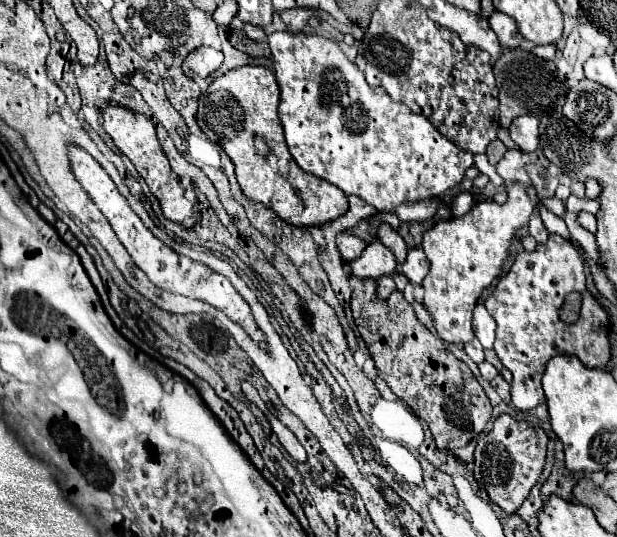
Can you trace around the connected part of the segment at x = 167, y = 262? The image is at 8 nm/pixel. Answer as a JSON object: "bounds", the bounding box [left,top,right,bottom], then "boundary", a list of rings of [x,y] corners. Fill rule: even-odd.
{"bounds":[69,147,263,345],"boundary":[[[71,147],[69,151],[71,157],[71,169],[75,173],[75,177],[79,179],[79,183],[83,185],[83,189],[87,189],[87,193],[91,195],[91,199],[99,205],[99,209],[103,211],[103,215],[109,219],[113,231],[117,233],[119,241],[123,243],[123,247],[127,249],[127,253],[133,257],[135,265],[149,277],[149,281],[153,285],[157,285],[159,289],[171,291],[171,293],[179,293],[185,297],[193,297],[193,299],[201,299],[207,301],[211,305],[215,305],[217,309],[221,309],[223,313],[227,313],[227,317],[231,317],[233,321],[241,323],[251,337],[263,345],[263,335],[259,333],[253,317],[251,317],[251,309],[245,305],[243,297],[233,289],[233,285],[219,273],[211,271],[207,265],[193,261],[189,257],[183,257],[179,253],[175,253],[171,247],[163,245],[145,225],[143,221],[131,211],[131,207],[127,205],[127,199],[119,195],[119,191],[115,189],[115,183],[111,181],[111,177],[105,173],[105,169],[101,169],[101,165],[97,165],[97,161],[83,153],[77,147]]]}

